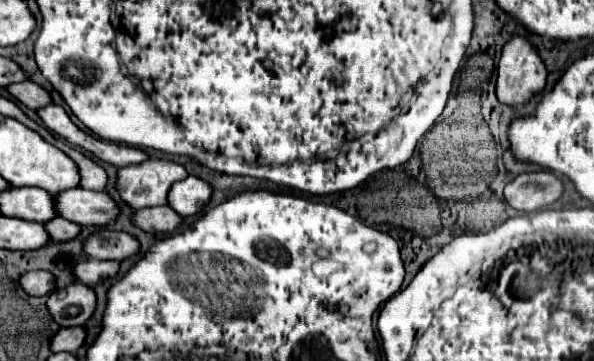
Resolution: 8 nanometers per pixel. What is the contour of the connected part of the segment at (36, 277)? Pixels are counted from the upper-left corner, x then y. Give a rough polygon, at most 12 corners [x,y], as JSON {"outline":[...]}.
{"outline":[[27,271],[19,277],[25,293],[41,297],[53,291],[49,271]]}

